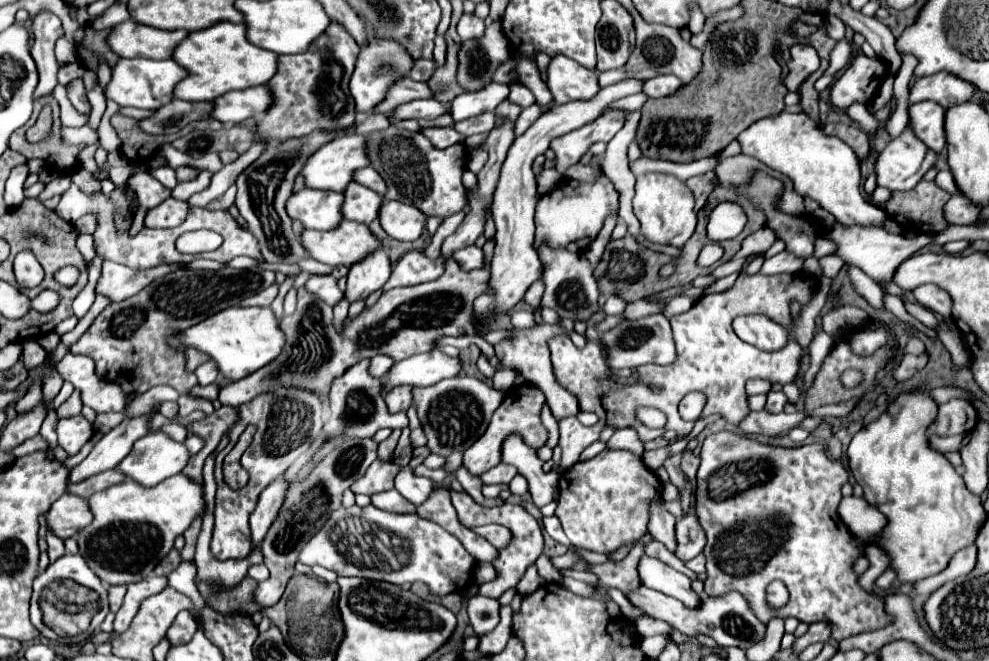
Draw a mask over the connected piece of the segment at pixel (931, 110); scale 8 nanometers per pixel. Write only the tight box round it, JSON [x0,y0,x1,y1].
[910,102,946,152]

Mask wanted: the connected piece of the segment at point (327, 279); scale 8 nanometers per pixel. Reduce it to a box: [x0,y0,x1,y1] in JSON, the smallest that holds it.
[304,274,344,306]

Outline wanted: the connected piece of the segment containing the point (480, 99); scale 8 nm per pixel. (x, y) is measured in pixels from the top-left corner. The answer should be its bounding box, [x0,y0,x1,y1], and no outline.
[450,84,508,122]

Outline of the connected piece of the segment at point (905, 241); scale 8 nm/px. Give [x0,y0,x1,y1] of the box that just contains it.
[824,224,932,282]

